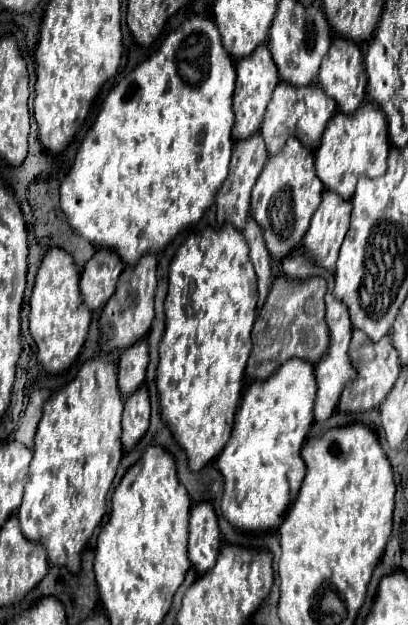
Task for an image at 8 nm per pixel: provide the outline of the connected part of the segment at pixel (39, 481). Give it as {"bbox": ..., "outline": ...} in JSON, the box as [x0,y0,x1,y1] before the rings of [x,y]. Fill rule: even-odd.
{"bbox":[17,357,123,573],"outline":[[[101,357],[83,361],[77,377],[43,405],[29,481],[17,515],[27,539],[45,541],[51,565],[77,573],[81,551],[105,515],[105,497],[123,457],[121,411],[117,369]]]}

